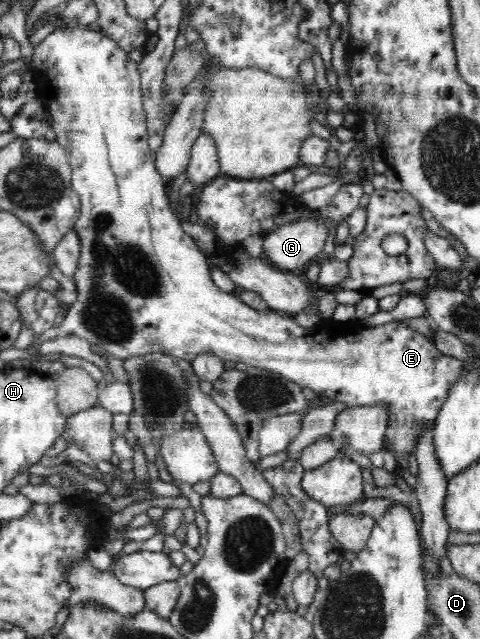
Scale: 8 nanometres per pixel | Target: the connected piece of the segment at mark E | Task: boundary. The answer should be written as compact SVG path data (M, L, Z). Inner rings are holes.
M70 22L63 27L57 27L52 33L34 47L31 68L38 78L38 82L46 84L51 91L48 105L51 110L49 112L48 122L56 133L56 140L68 153L68 162L72 167L72 188L80 199L80 213L74 228L79 234L79 242L81 242L80 256L78 259L77 269L75 270L73 280L76 283L77 298L74 303L67 306L63 321L58 326L51 326L44 331L35 341L35 347L30 346L28 349L30 354L37 354L36 345L45 340L52 340L61 335L76 335L81 339L86 339L91 345L99 345L104 351L119 359L127 359L127 357L139 357L145 353L164 353L185 361L192 361L200 353L213 352L219 360L235 361L243 363L251 367L265 368L273 372L281 374L289 381L298 383L299 386L308 387L315 391L322 401L339 401L345 403L349 409L351 406L363 405L388 405L390 409L390 423L386 432L385 440L390 443L397 452L403 454L415 455L415 447L417 447L417 435L423 429L434 429L435 419L439 415L441 406L446 401L449 388L462 376L462 367L464 361L457 359L451 355L441 353L435 344L431 343L424 335L417 333L411 329L404 321L395 320L381 325L365 327L363 324L353 324L351 326L337 326L337 329L328 330L323 327L324 320L319 321L313 328L305 328L297 324L293 317L285 315L269 308L268 310L257 311L250 308L239 297L232 292L223 292L215 285L211 279L211 269L209 267L208 256L202 252L197 246L197 242L181 228L180 221L176 218L170 207L170 198L166 192L166 181L157 172L155 166L154 153L150 150L148 144L147 120L143 107L143 94L141 91L141 77L138 69L138 63L131 61L128 53L121 49L121 46L109 38L103 30L94 31L89 25L75 24Z

